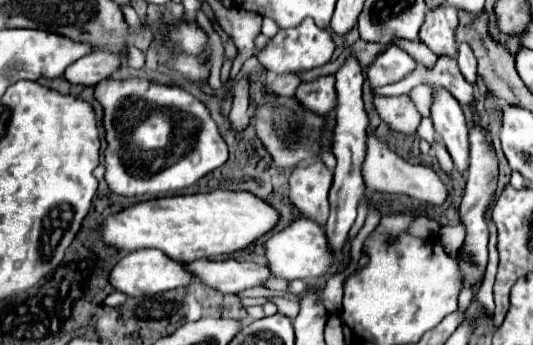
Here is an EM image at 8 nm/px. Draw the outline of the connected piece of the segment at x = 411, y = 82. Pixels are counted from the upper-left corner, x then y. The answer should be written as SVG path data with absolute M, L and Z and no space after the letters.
M450 56L439 57L436 66L432 70L426 70L426 68L418 66L404 80L400 80L396 84L388 84L384 88L376 88L374 92L382 94L382 96L398 96L398 94L408 94L418 84L438 84L438 86L444 86L460 102L460 106L464 110L470 110L472 104L474 104L472 86L462 76L456 58L450 58Z

